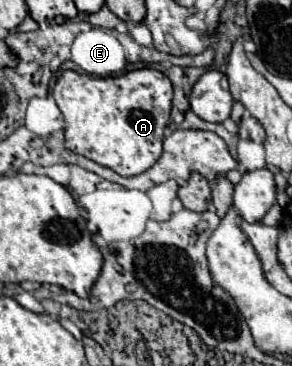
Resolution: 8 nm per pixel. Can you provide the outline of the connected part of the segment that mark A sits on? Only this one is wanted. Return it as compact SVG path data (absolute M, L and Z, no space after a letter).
M142 68L122 76L96 78L64 70L52 88L52 98L64 116L66 148L72 152L112 168L120 176L142 174L160 158L172 102L172 84L162 72Z

